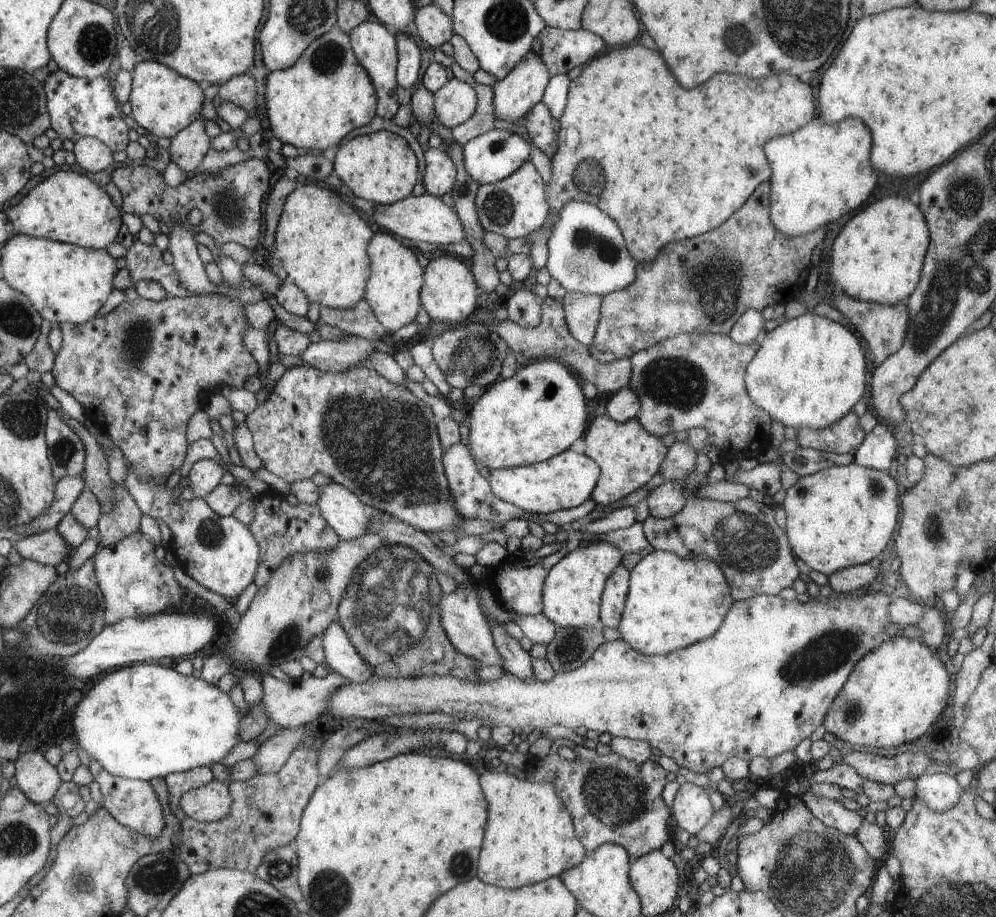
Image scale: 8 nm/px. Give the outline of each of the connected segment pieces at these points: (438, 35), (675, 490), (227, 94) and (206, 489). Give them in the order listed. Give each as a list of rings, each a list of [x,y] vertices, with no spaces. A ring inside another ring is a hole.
[[[433,4],[418,9],[414,24],[423,42],[434,50],[440,49],[454,34],[452,18]]]
[[[666,481],[657,486],[649,495],[646,504],[649,514],[659,519],[667,519],[675,514],[686,504],[684,498],[684,485],[678,481]]]
[[[251,73],[235,76],[220,85],[218,94],[223,101],[241,106],[248,112],[256,108],[256,81]]]
[[[200,459],[190,469],[188,487],[196,499],[203,499],[209,492],[220,485],[222,466],[215,459]]]

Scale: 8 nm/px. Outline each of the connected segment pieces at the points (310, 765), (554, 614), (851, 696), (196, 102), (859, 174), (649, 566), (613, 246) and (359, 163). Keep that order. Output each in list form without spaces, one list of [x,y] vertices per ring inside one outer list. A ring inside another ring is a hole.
[[[323,740],[312,744],[301,743],[277,773],[258,773],[251,779],[229,783],[233,804],[225,820],[205,823],[185,817],[181,821],[182,838],[178,855],[187,864],[189,873],[200,875],[216,868],[256,874],[268,852],[294,844],[301,816],[324,780],[317,769],[322,743]]]
[[[608,541],[578,545],[550,570],[544,586],[542,614],[557,627],[594,627],[600,623],[601,596],[610,575],[621,566],[621,549]]]
[[[904,636],[887,638],[880,647],[870,651],[853,668],[852,674],[840,694],[833,700],[829,714],[826,715],[824,728],[832,732],[840,742],[854,746],[871,746],[872,748],[898,748],[925,735],[928,728],[936,723],[948,702],[950,676],[944,670],[940,658],[918,639]]]
[[[140,61],[131,70],[129,101],[135,126],[154,139],[172,138],[200,118],[204,94],[198,82],[156,61]]]
[[[819,116],[817,119],[805,124],[804,127],[791,132],[789,135],[778,136],[778,138],[770,140],[770,144],[766,144],[766,156],[770,156],[769,164],[774,164],[774,180],[768,180],[772,185],[772,210],[770,211],[770,216],[777,229],[791,237],[808,235],[816,231],[817,228],[829,226],[830,222],[836,222],[836,220],[842,218],[844,214],[850,214],[850,212],[860,210],[860,208],[866,204],[866,200],[870,198],[872,190],[876,188],[876,172],[874,172],[874,168],[870,166],[870,146],[872,146],[870,130],[864,126],[862,120],[856,120],[856,118],[842,120],[840,124],[838,124],[838,122],[836,122],[836,124],[828,124]]]
[[[654,550],[649,552],[644,556],[637,564],[634,566],[633,570],[629,572],[629,592],[628,598],[625,602],[625,610],[622,613],[622,618],[620,624],[618,625],[618,630],[622,635],[620,640],[626,641],[632,648],[637,651],[649,654],[649,655],[665,655],[666,653],[672,651],[678,651],[683,648],[689,647],[698,641],[710,638],[720,627],[725,620],[725,616],[728,614],[730,607],[736,602],[736,598],[732,595],[732,586],[729,584],[728,578],[725,576],[724,570],[717,561],[712,560],[706,555],[698,555],[697,557],[681,557],[677,553],[663,550]]]
[[[565,202],[547,246],[549,257],[545,266],[551,278],[567,291],[605,297],[629,287],[636,278],[639,262],[629,253],[620,227],[594,203]]]
[[[384,129],[358,135],[342,144],[335,156],[333,169],[344,182],[348,194],[378,205],[391,205],[409,197],[418,182],[418,160],[408,148],[408,142],[396,133]]]

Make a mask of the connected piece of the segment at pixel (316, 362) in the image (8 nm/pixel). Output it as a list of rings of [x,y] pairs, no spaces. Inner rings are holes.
[[[348,334],[345,336],[346,342],[323,339],[317,343],[310,343],[302,352],[300,360],[303,360],[304,365],[322,369],[324,372],[344,372],[348,367],[364,364],[367,356],[372,351],[377,351],[364,337]]]

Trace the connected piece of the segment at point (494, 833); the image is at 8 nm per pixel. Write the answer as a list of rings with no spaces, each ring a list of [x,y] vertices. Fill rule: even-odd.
[[[486,770],[480,776],[480,786],[488,801],[489,813],[477,868],[477,877],[481,881],[501,889],[517,889],[559,877],[564,871],[577,867],[585,859],[588,850],[580,844],[572,817],[558,798],[553,784],[520,780],[506,771],[496,773]]]

